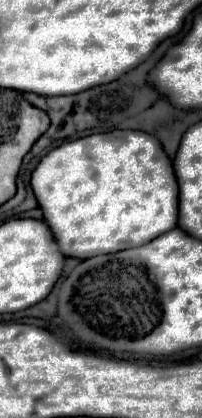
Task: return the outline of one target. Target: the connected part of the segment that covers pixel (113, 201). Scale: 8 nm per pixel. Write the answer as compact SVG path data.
M113 130L65 142L51 150L31 172L31 188L43 210L43 222L49 226L59 252L67 258L89 258L109 254L149 240L177 226L177 180L171 160L157 138L135 130Z

